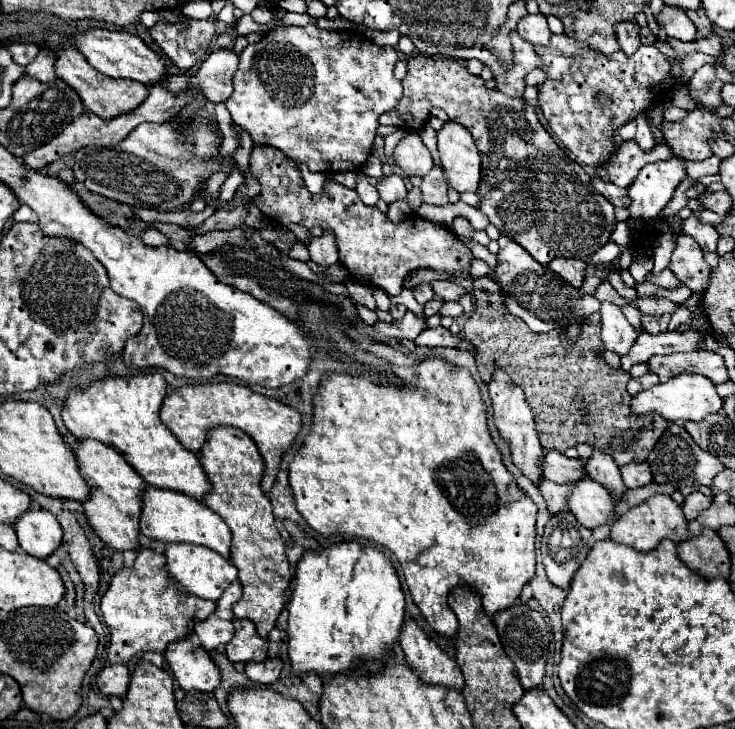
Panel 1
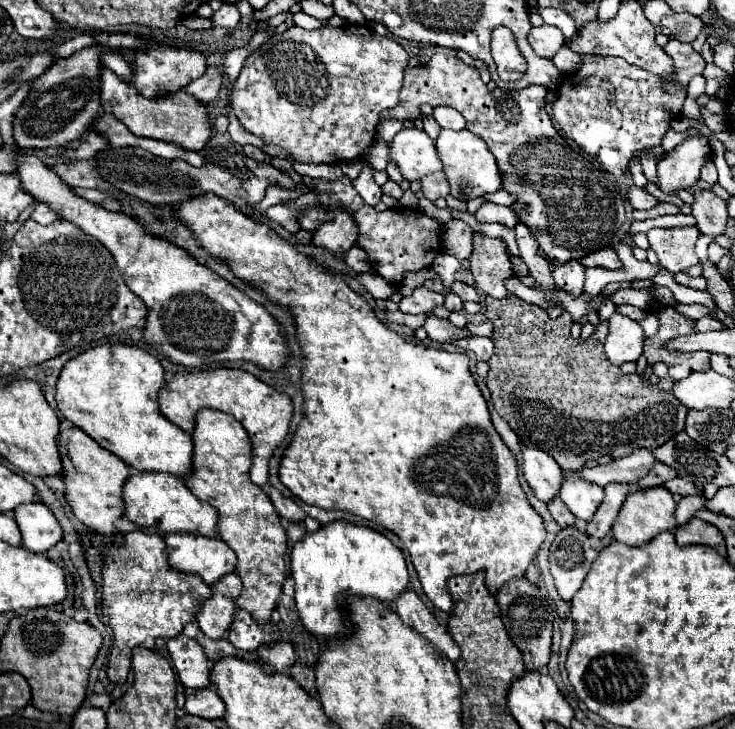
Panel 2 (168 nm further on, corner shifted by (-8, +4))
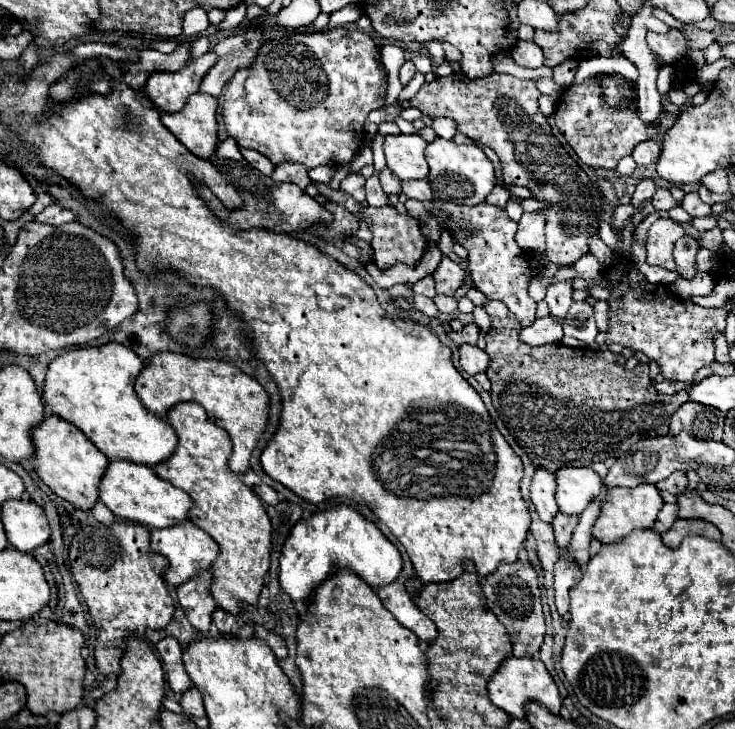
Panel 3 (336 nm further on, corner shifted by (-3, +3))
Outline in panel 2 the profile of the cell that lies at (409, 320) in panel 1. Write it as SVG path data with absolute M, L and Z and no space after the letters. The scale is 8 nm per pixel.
M429 314L423 322L423 330L429 334L431 340L437 340L437 342L451 342L455 338L463 338L467 336L465 330L453 326L449 320L443 320L443 318L437 318L433 314Z

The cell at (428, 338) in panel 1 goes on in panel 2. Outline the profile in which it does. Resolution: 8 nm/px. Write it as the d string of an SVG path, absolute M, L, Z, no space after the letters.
M469 336L469 338L459 338L453 342L455 346L459 348L465 348L465 350L471 350L477 360L481 362L487 362L491 356L493 356L493 340L491 338L481 338L481 336Z

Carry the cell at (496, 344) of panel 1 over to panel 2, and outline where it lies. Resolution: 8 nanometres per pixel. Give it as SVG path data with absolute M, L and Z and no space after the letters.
M509 294L503 300L487 296L485 320L493 322L491 338L495 342L495 354L489 360L489 374L485 382L497 414L507 420L507 424L525 444L547 450L563 470L585 466L589 460L587 452L591 452L591 458L609 454L613 460L619 460L639 448L655 450L685 428L687 410L671 392L659 390L659 386L645 386L643 375L623 374L619 366L609 362L603 350L607 336L605 320L595 326L589 338L573 338L573 320L569 312L563 312L557 320L551 320L543 308L527 304L515 294Z

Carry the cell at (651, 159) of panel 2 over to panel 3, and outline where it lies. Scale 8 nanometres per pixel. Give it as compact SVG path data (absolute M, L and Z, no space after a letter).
M642 179L642 181L636 185L636 191L632 193L630 205L632 205L632 207L642 205L642 201L648 201L648 199L654 195L654 191L656 191L654 181L650 181L650 179Z

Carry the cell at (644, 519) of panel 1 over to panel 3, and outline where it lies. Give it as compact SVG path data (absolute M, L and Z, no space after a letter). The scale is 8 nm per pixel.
M638 485L634 489L622 489L622 487L612 487L606 489L604 503L602 503L602 515L598 515L598 523L594 523L594 539L602 543L614 543L632 533L634 529L650 529L656 521L658 511L662 509L664 501L654 485Z

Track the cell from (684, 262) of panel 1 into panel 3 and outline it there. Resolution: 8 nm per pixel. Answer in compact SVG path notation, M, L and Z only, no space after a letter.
M660 217L658 221L654 221L652 227L648 229L648 237L646 237L648 263L674 271L676 263L672 257L672 249L674 249L674 243L682 235L684 235L684 229L676 221L672 221L668 217Z

